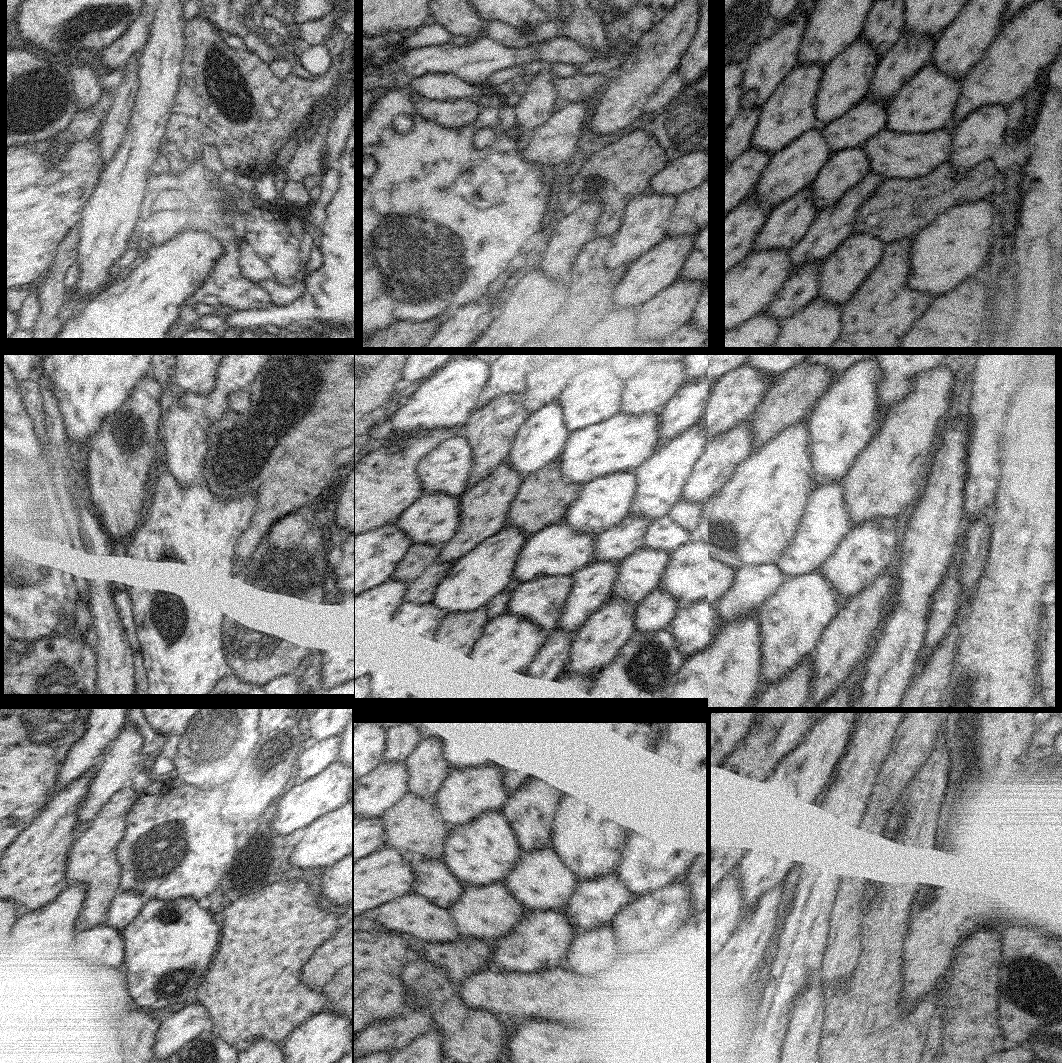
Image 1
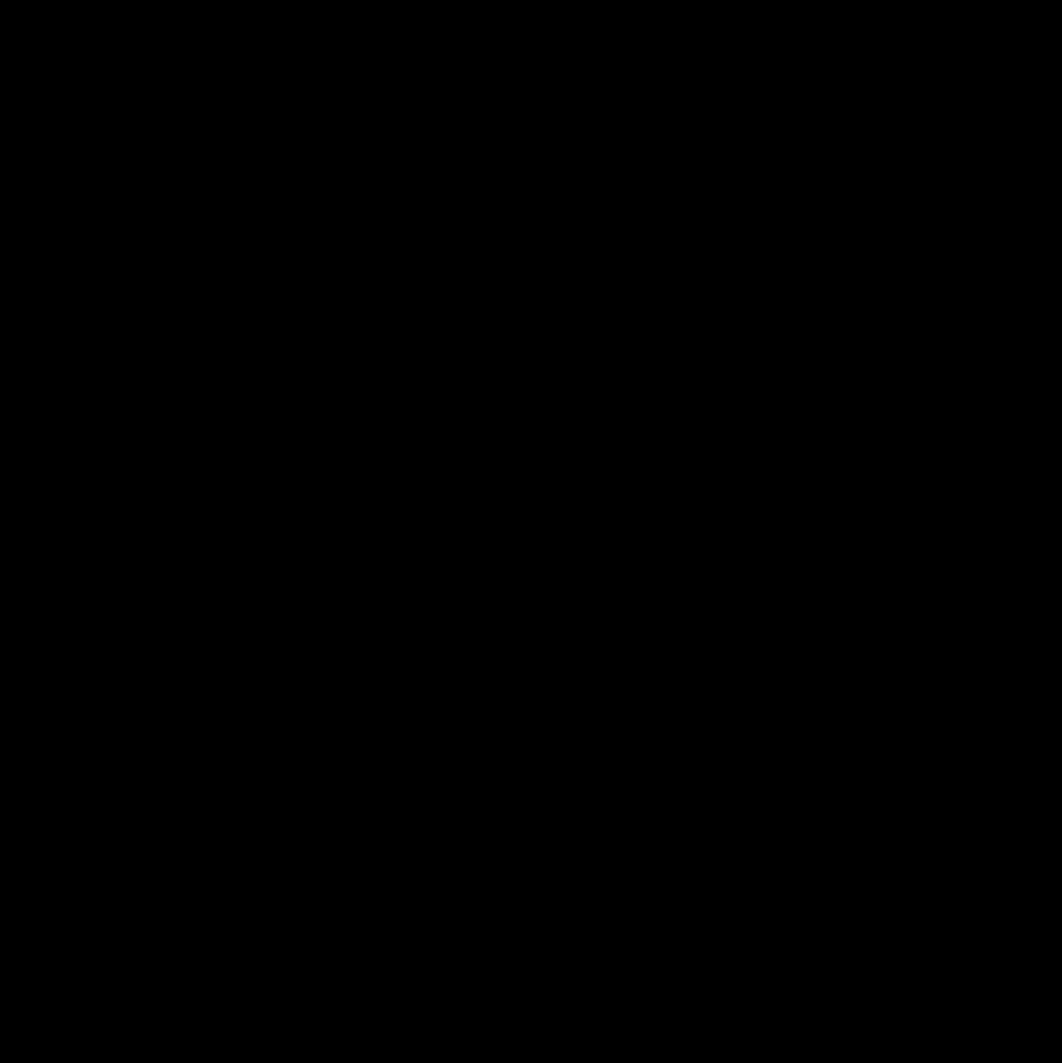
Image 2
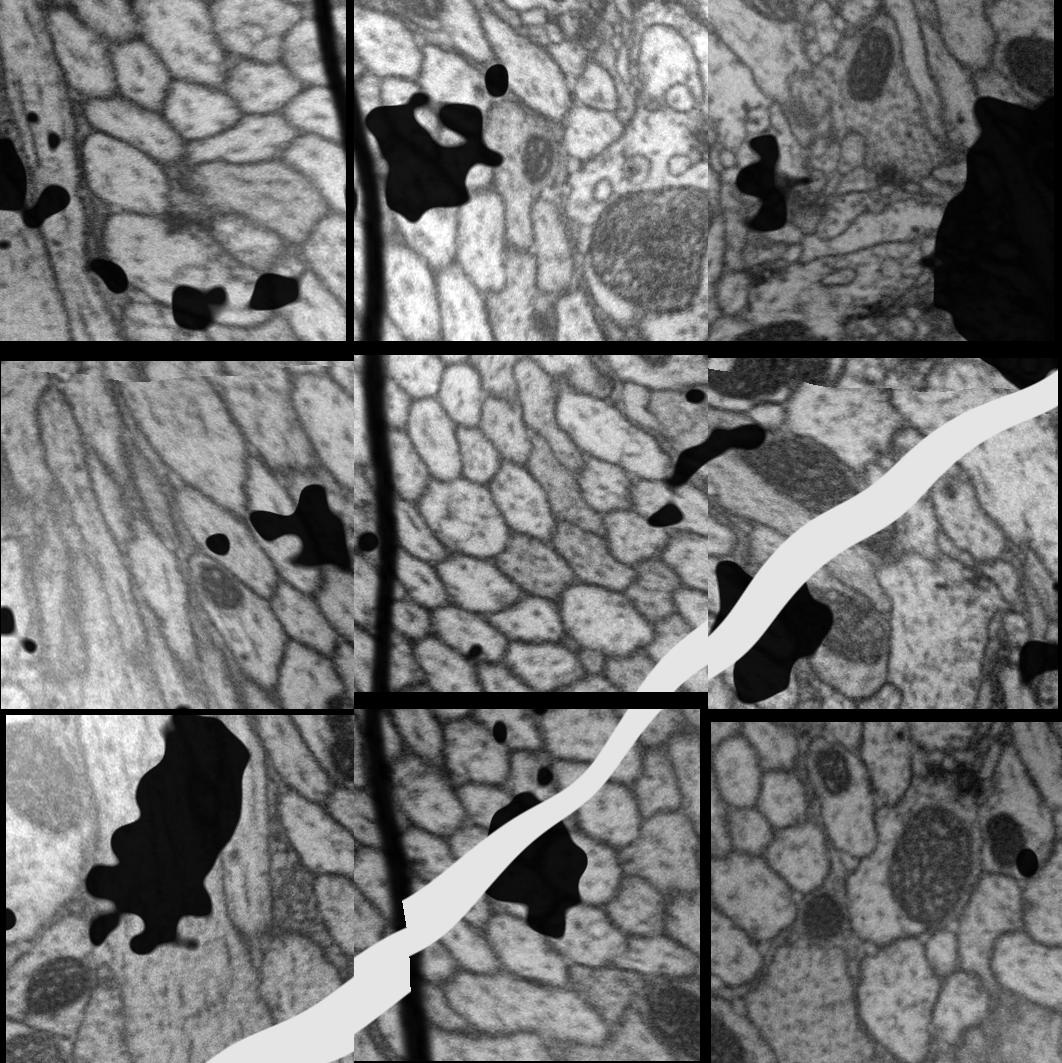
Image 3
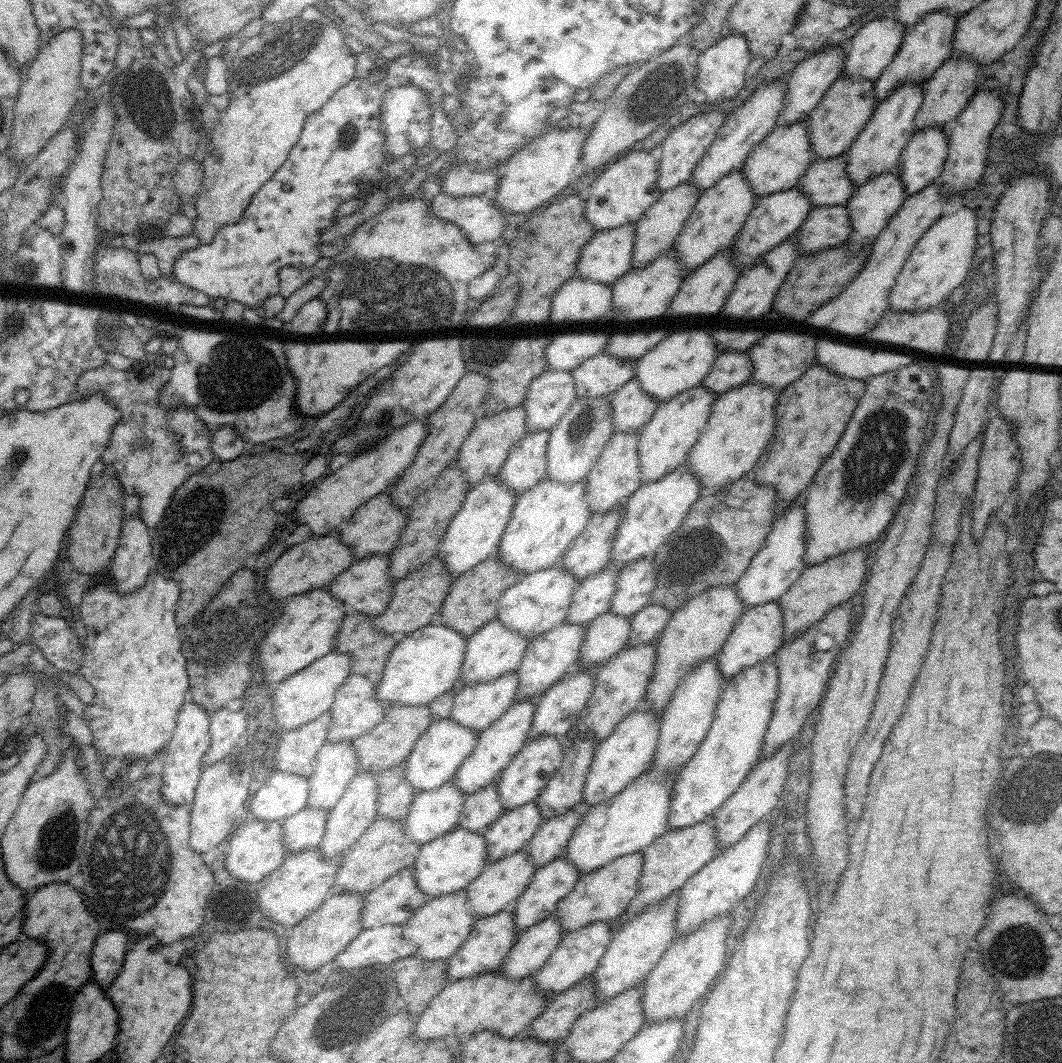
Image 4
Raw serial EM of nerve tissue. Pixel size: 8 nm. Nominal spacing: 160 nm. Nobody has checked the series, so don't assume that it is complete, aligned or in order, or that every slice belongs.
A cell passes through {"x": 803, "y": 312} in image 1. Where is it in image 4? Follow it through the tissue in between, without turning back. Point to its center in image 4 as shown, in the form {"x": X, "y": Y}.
{"x": 743, "y": 421}

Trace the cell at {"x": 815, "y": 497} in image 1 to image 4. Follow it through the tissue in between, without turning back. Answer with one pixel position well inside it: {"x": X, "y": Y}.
{"x": 758, "y": 634}

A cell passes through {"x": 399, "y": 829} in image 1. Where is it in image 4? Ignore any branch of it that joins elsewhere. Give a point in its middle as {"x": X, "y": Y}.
{"x": 375, "y": 857}

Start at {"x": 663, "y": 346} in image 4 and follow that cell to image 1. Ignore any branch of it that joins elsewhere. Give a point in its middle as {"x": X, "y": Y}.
{"x": 744, "y": 292}

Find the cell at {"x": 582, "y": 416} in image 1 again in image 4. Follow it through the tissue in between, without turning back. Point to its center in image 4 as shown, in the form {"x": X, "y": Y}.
{"x": 527, "y": 464}

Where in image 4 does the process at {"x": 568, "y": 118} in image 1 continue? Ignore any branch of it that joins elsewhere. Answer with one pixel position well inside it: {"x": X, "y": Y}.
{"x": 481, "y": 221}

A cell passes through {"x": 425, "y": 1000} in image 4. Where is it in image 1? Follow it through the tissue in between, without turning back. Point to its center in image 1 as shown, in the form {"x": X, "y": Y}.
{"x": 454, "y": 960}

